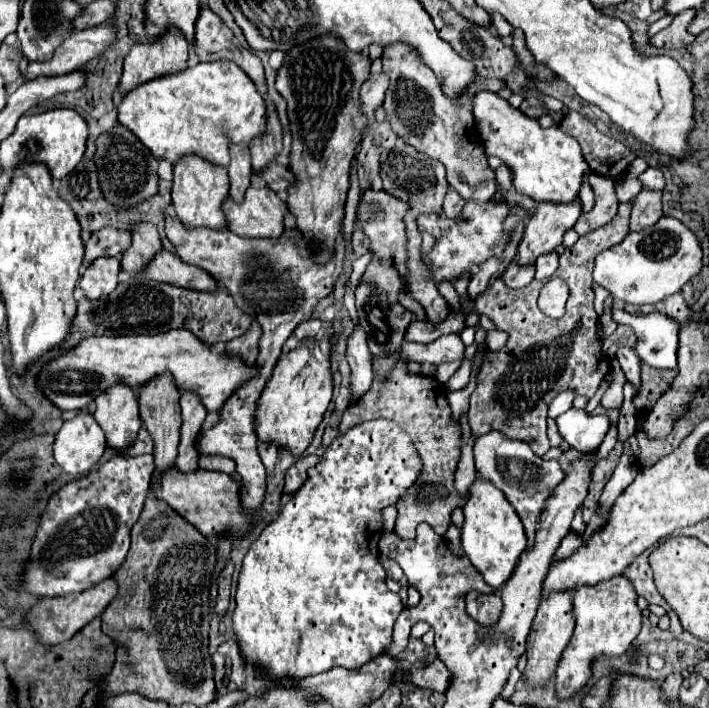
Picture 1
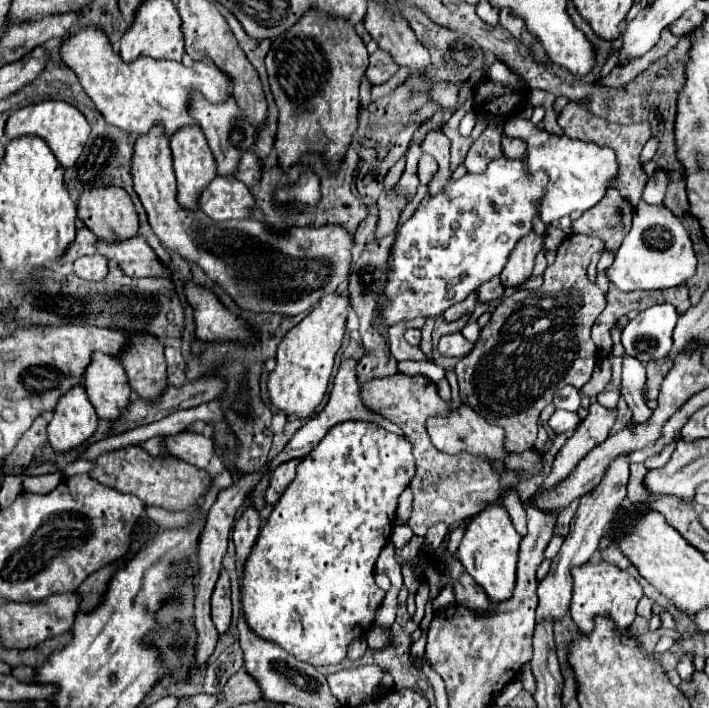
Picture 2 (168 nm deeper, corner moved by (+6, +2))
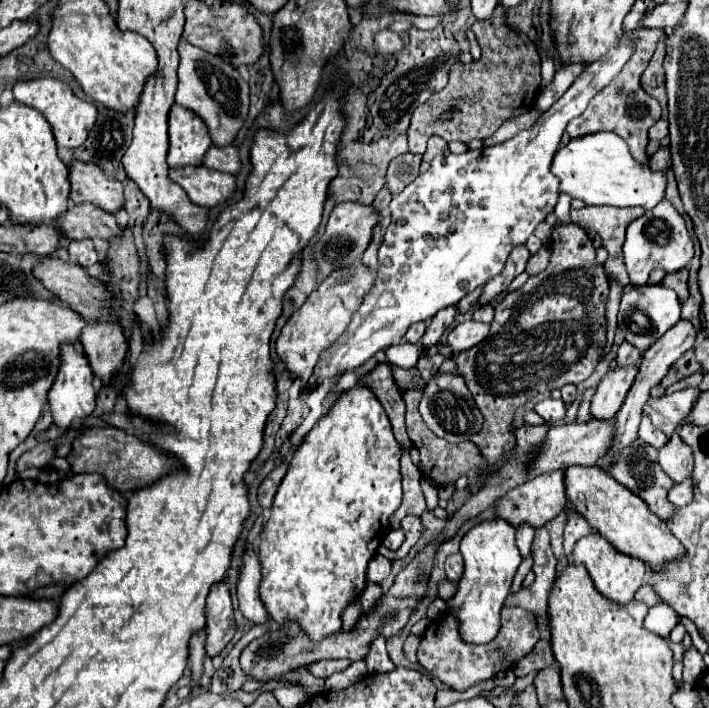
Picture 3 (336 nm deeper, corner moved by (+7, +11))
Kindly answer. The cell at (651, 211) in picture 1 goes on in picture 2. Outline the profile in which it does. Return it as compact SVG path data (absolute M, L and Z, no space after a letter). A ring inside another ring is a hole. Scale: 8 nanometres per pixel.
M656 169L656 173L648 179L648 185L644 189L642 199L652 203L652 205L658 205L664 199L666 187L668 187L668 171L666 169Z

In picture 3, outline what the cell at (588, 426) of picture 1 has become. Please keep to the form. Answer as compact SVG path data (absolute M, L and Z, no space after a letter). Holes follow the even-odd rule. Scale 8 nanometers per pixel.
M545 398L545 400L541 400L541 402L535 404L535 412L537 412L545 422L559 424L559 422L563 422L567 408L565 408L565 402L563 402L563 400Z

